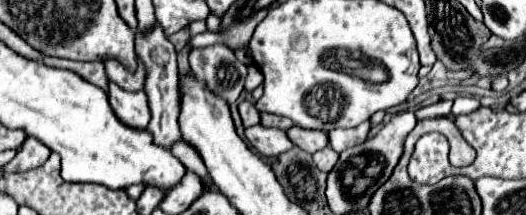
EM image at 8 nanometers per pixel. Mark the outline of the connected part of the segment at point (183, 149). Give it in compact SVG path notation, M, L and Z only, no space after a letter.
M178 141L176 145L170 147L170 151L172 151L172 155L176 155L176 157L180 159L180 163L184 163L184 167L186 167L188 171L200 175L200 181L204 183L204 189L206 189L206 191L214 187L212 179L208 179L208 169L204 167L204 161L200 159L200 153L198 153L192 145L188 145L188 143L184 143L184 141Z

